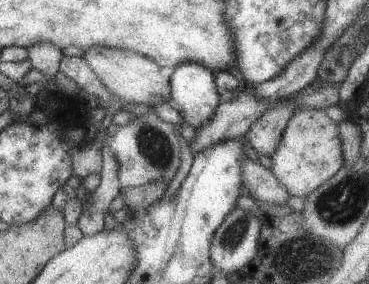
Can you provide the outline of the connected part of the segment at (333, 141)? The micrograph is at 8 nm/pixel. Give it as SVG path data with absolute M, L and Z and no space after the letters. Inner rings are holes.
M296 109L272 159L271 172L296 197L308 197L344 167L339 124L323 109Z

